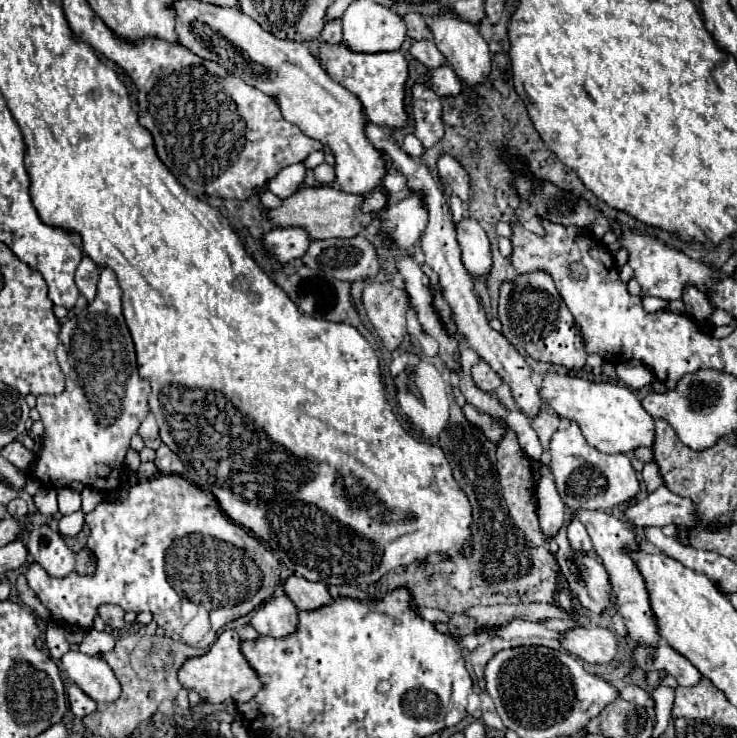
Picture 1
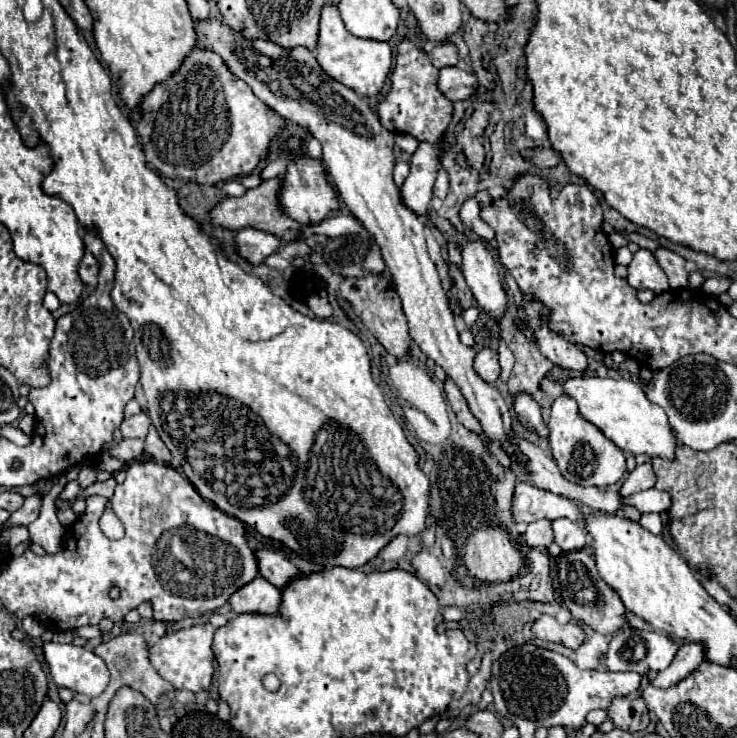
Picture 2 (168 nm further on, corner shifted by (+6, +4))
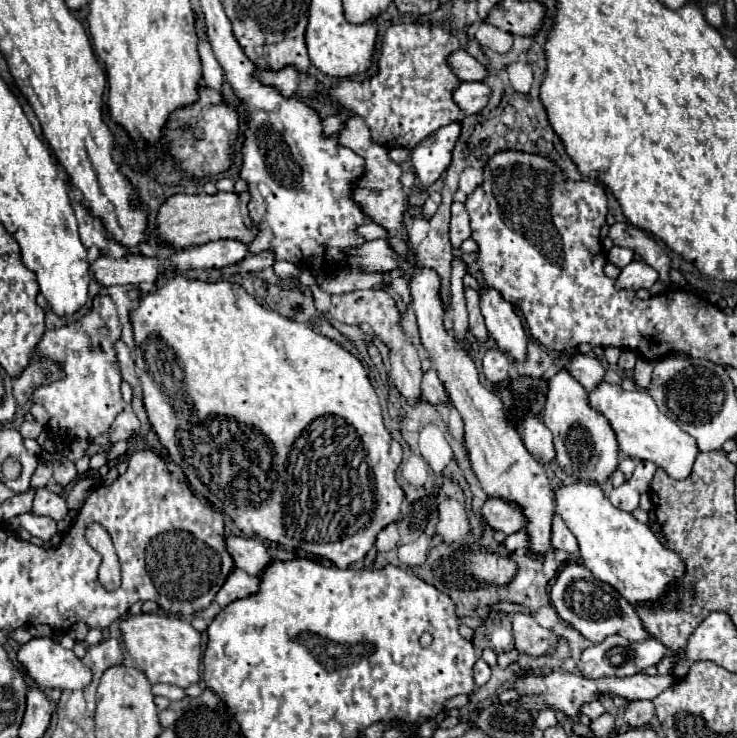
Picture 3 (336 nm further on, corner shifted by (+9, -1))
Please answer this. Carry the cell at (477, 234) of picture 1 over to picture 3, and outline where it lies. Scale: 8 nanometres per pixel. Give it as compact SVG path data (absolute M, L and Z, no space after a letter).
M480 288L480 312L484 316L486 328L496 344L506 350L512 360L526 358L526 332L522 328L522 320L514 306L502 298L502 294L492 288Z

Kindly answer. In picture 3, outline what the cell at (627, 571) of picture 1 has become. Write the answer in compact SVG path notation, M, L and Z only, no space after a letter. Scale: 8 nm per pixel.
M488 498L482 514L494 530L500 530L504 534L514 534L526 526L522 506L514 506L514 502L506 502L504 498Z

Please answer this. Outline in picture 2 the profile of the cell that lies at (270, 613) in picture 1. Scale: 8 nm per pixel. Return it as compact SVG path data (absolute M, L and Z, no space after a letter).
M255 577L237 589L229 597L229 603L233 613L275 613L281 603L281 591L263 577Z

